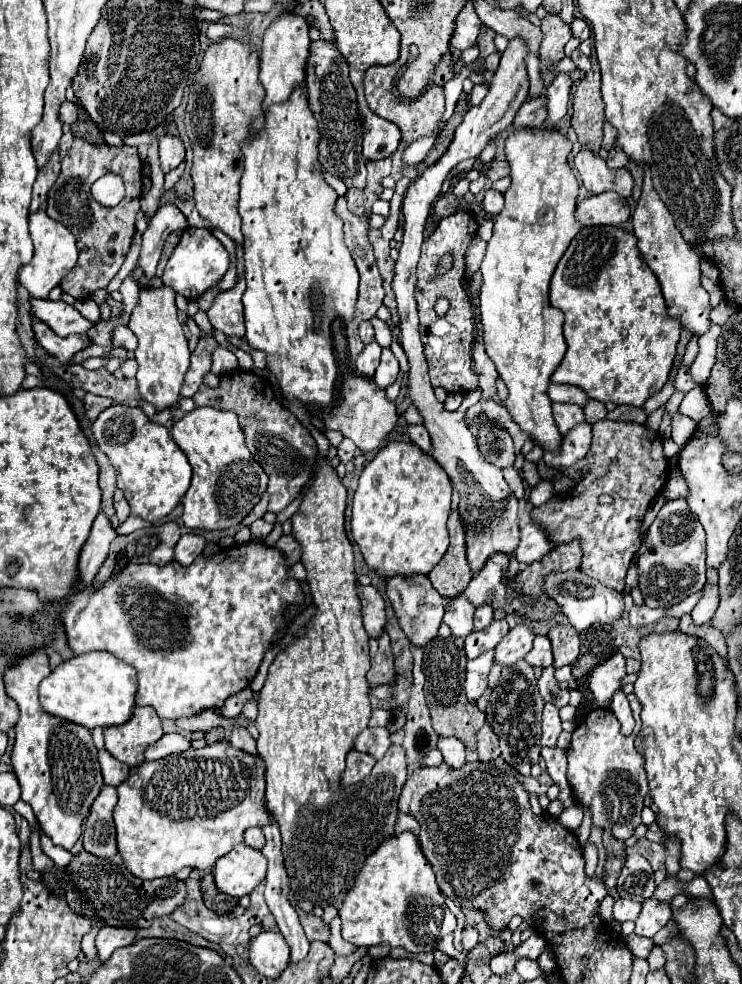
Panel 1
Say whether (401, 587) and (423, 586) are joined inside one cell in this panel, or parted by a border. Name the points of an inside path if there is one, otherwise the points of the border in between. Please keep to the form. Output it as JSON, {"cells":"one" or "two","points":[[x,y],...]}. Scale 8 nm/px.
{"cells":"one","points":[[412,595]]}

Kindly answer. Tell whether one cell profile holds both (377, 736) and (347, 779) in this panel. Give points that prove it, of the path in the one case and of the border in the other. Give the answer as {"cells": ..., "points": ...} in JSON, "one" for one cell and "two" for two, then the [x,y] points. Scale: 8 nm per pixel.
{"cells":"two","points":[[354,748],[357,749],[357,751],[372,755],[377,760]]}

